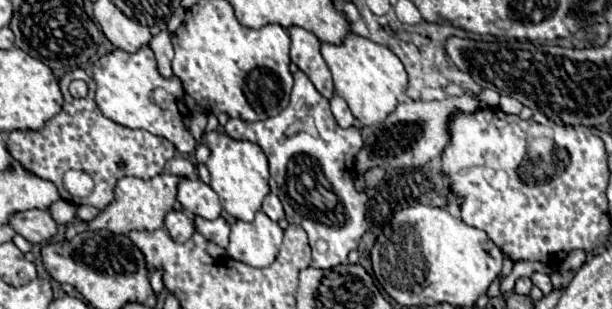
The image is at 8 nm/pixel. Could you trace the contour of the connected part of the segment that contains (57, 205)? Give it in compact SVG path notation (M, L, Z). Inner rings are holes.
M56 200L48 212L58 224L68 224L76 218L76 206L72 202L66 202L66 200Z

